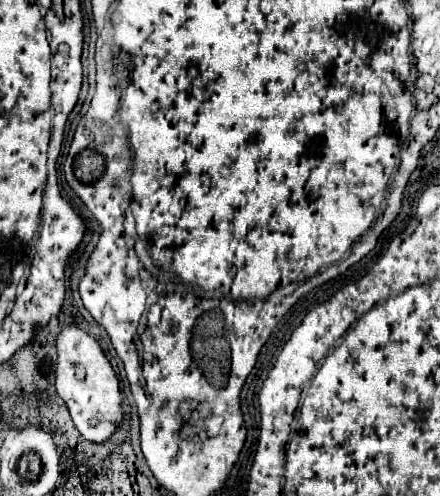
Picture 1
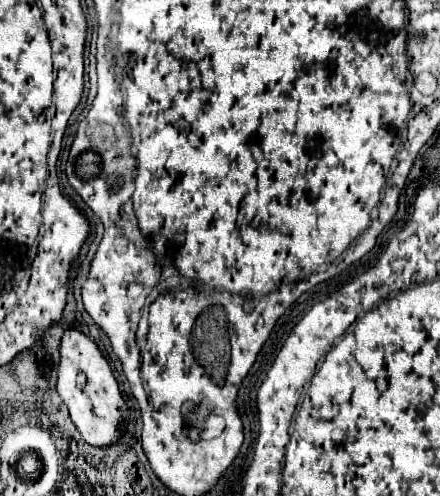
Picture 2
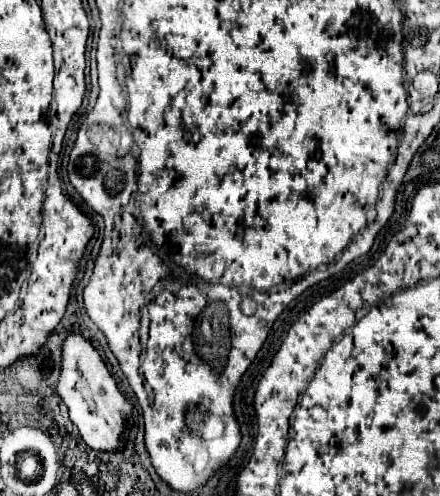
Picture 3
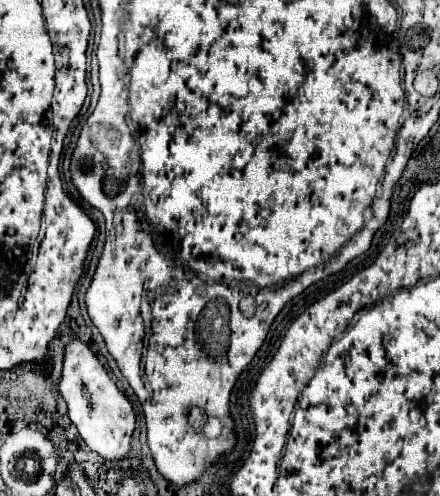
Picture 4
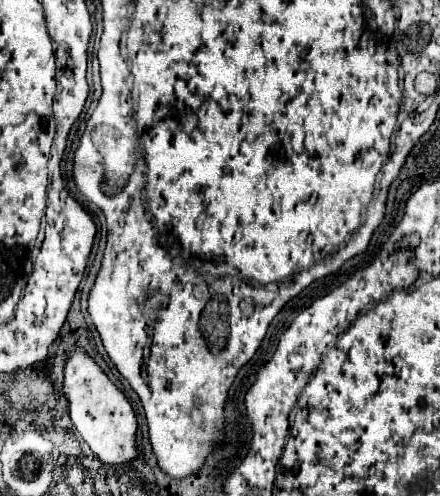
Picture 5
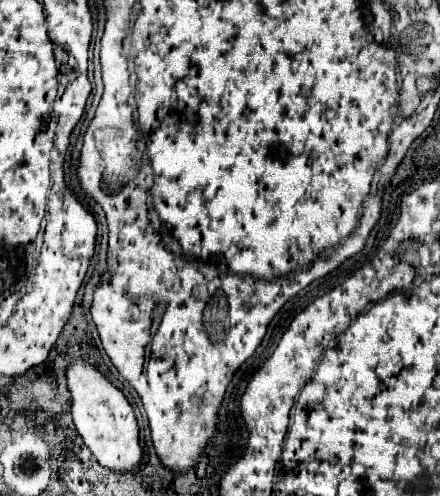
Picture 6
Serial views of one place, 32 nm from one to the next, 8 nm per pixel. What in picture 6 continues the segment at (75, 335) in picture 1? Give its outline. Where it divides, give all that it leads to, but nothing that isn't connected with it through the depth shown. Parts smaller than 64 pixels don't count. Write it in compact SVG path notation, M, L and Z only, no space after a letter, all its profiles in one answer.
M78 360L66 372L68 390L72 394L72 418L84 444L90 448L100 466L120 476L132 476L142 462L142 448L138 438L138 424L134 410L124 394L114 388L92 364Z

